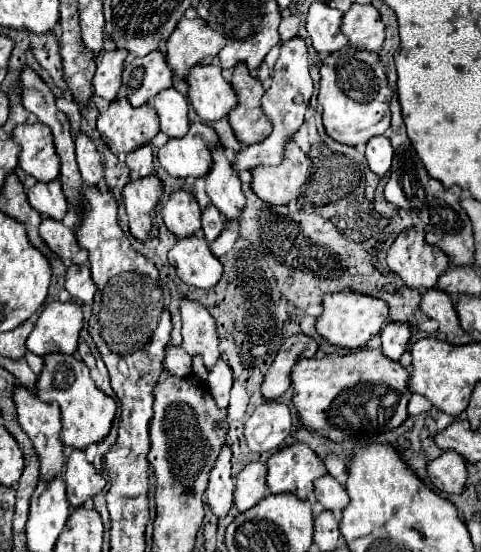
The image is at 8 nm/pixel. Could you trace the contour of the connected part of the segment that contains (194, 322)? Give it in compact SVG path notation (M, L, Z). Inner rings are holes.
M183 298L179 304L179 312L183 318L183 344L181 348L189 356L203 356L203 364L211 370L221 358L219 352L219 334L215 328L213 316L195 300Z

